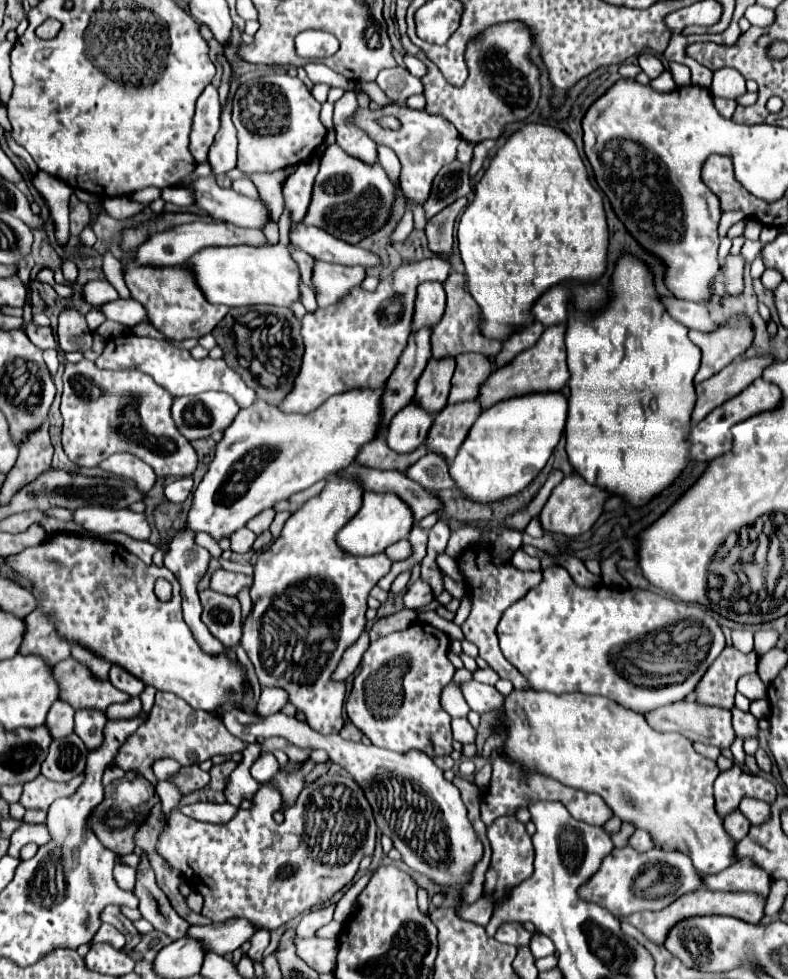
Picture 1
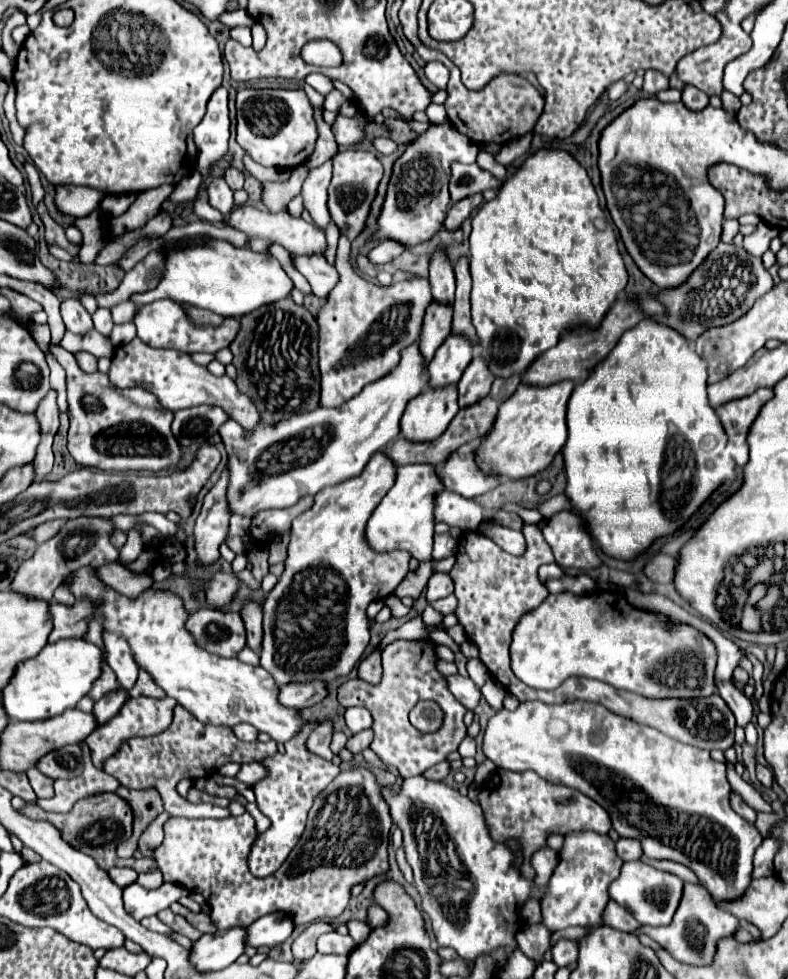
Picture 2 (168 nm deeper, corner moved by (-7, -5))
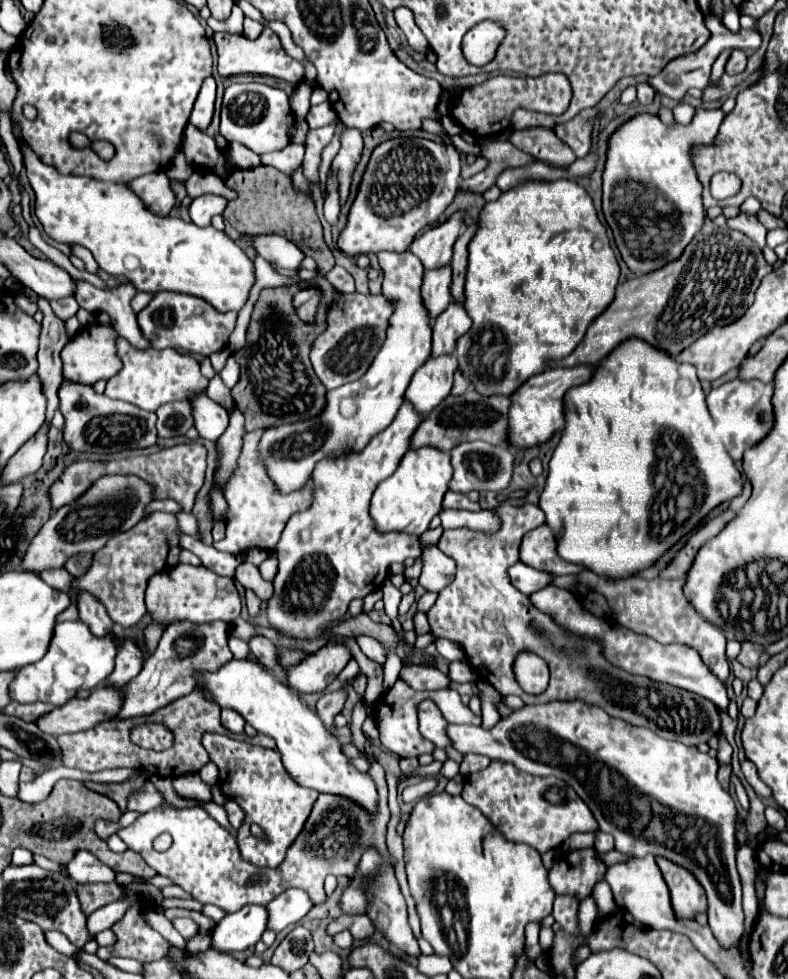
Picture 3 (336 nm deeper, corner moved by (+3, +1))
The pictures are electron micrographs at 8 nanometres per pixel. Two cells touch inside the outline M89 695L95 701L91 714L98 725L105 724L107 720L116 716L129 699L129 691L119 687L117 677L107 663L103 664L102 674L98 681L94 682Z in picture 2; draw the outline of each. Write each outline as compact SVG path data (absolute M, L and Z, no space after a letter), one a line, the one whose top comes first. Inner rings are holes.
M107 663L103 664L102 674L98 681L95 681L89 695L94 701L101 700L102 696L109 694L109 692L117 691L119 687L118 679L114 672L108 667Z
M118 687L117 691L109 692L109 694L102 696L101 700L95 701L91 714L97 720L97 724L105 724L107 720L116 716L127 699L129 699L129 691Z

